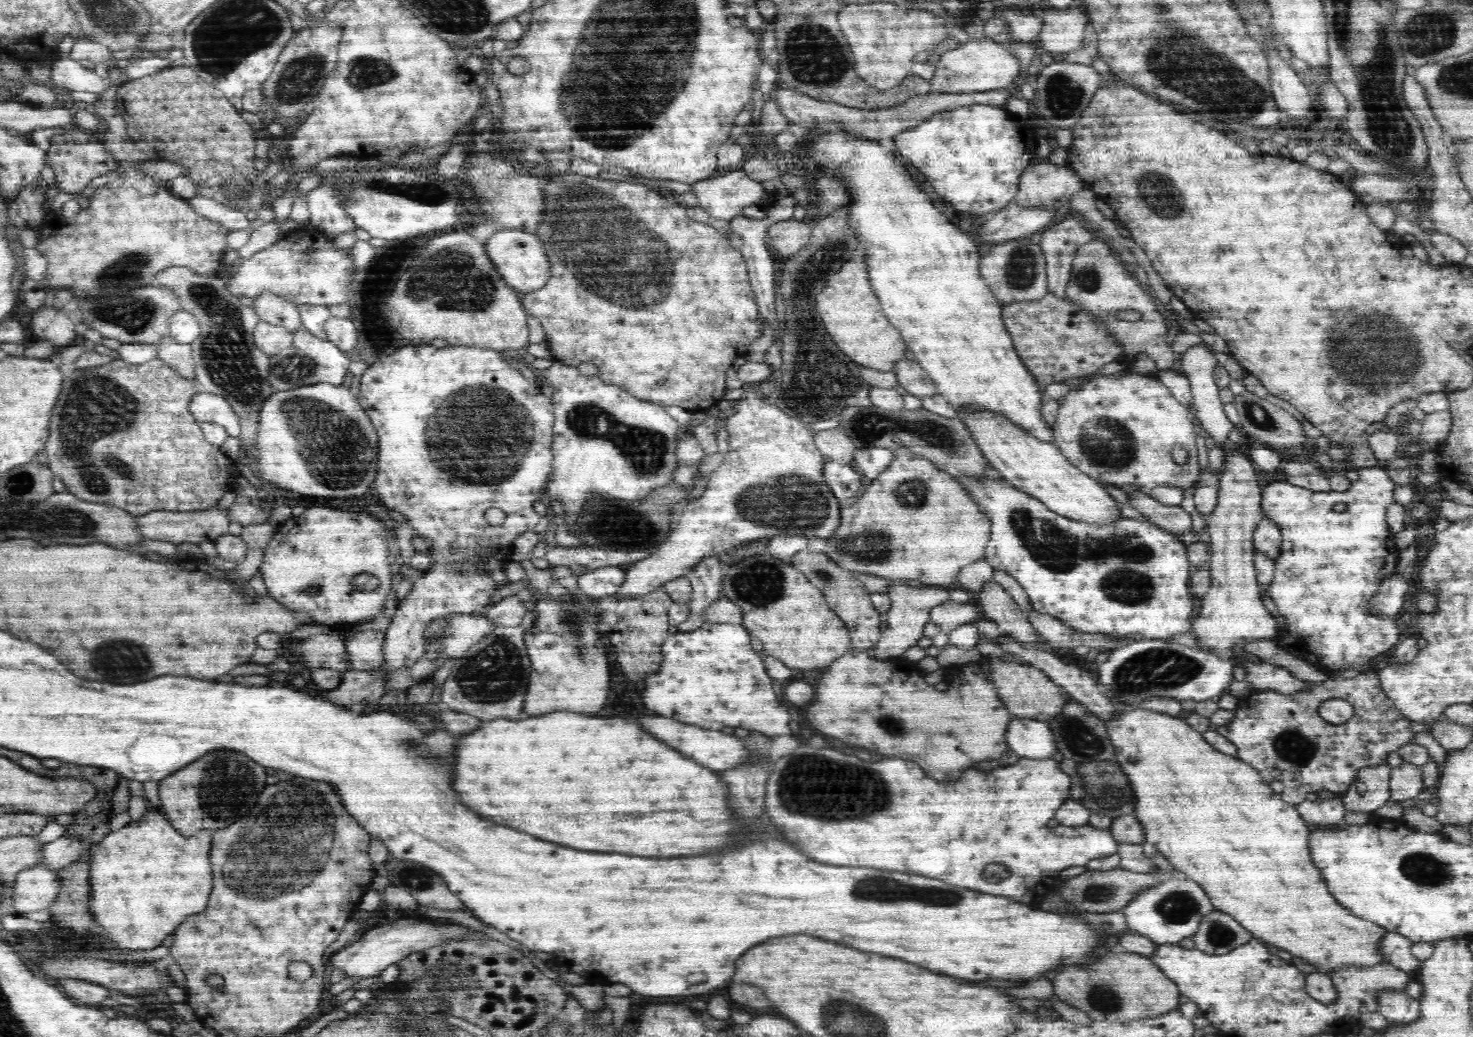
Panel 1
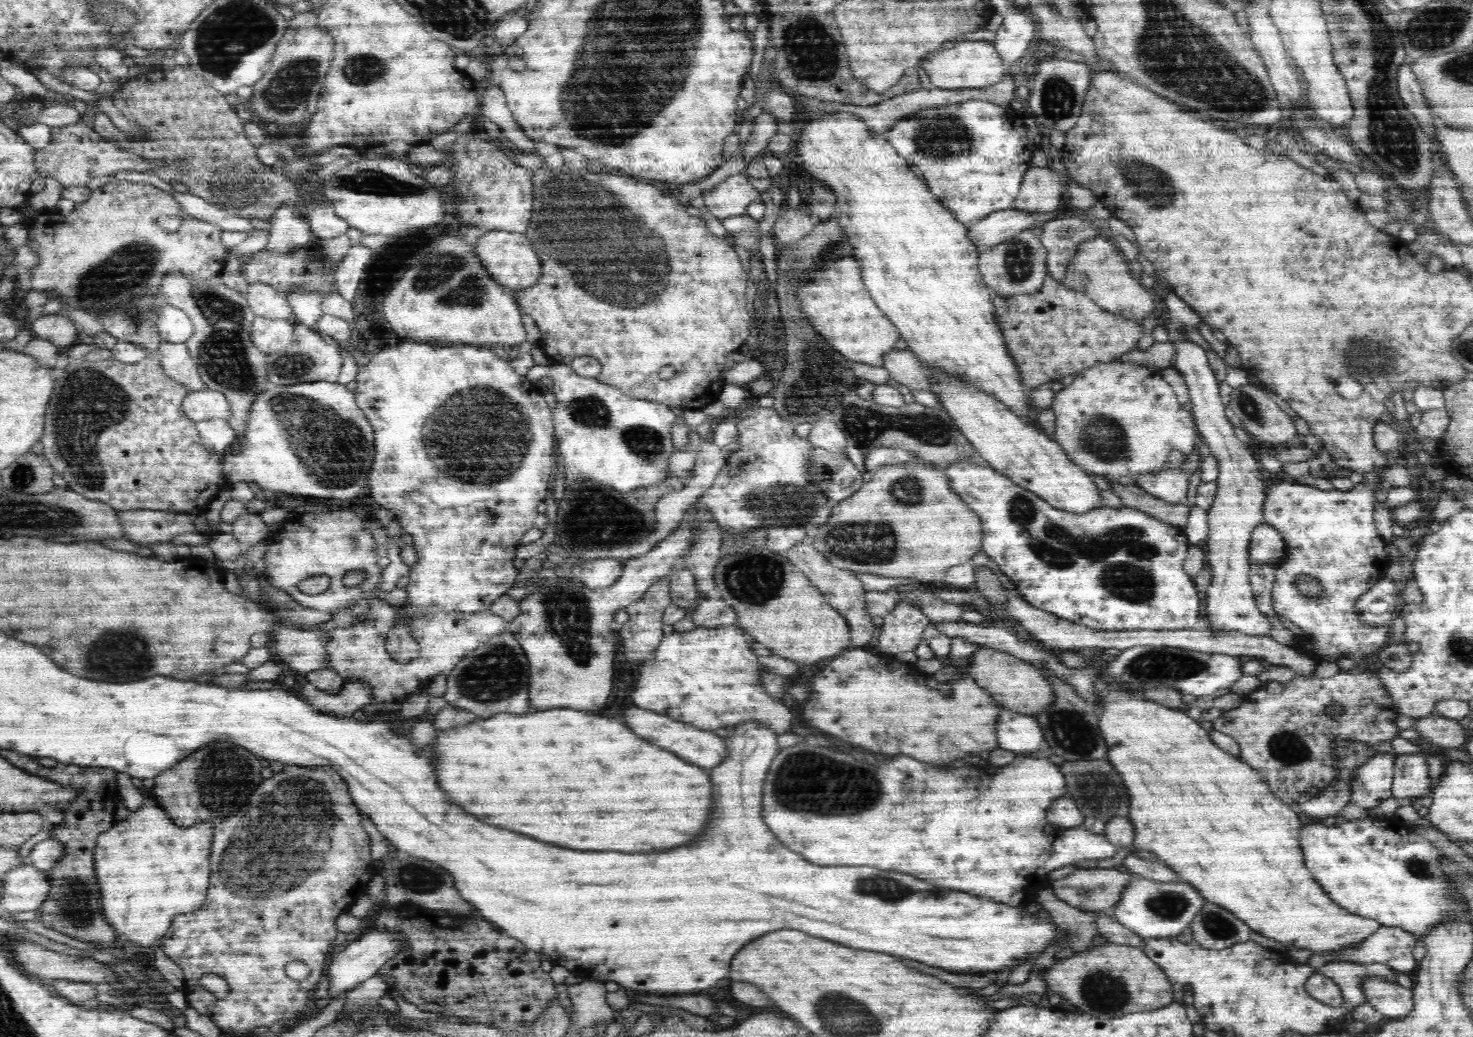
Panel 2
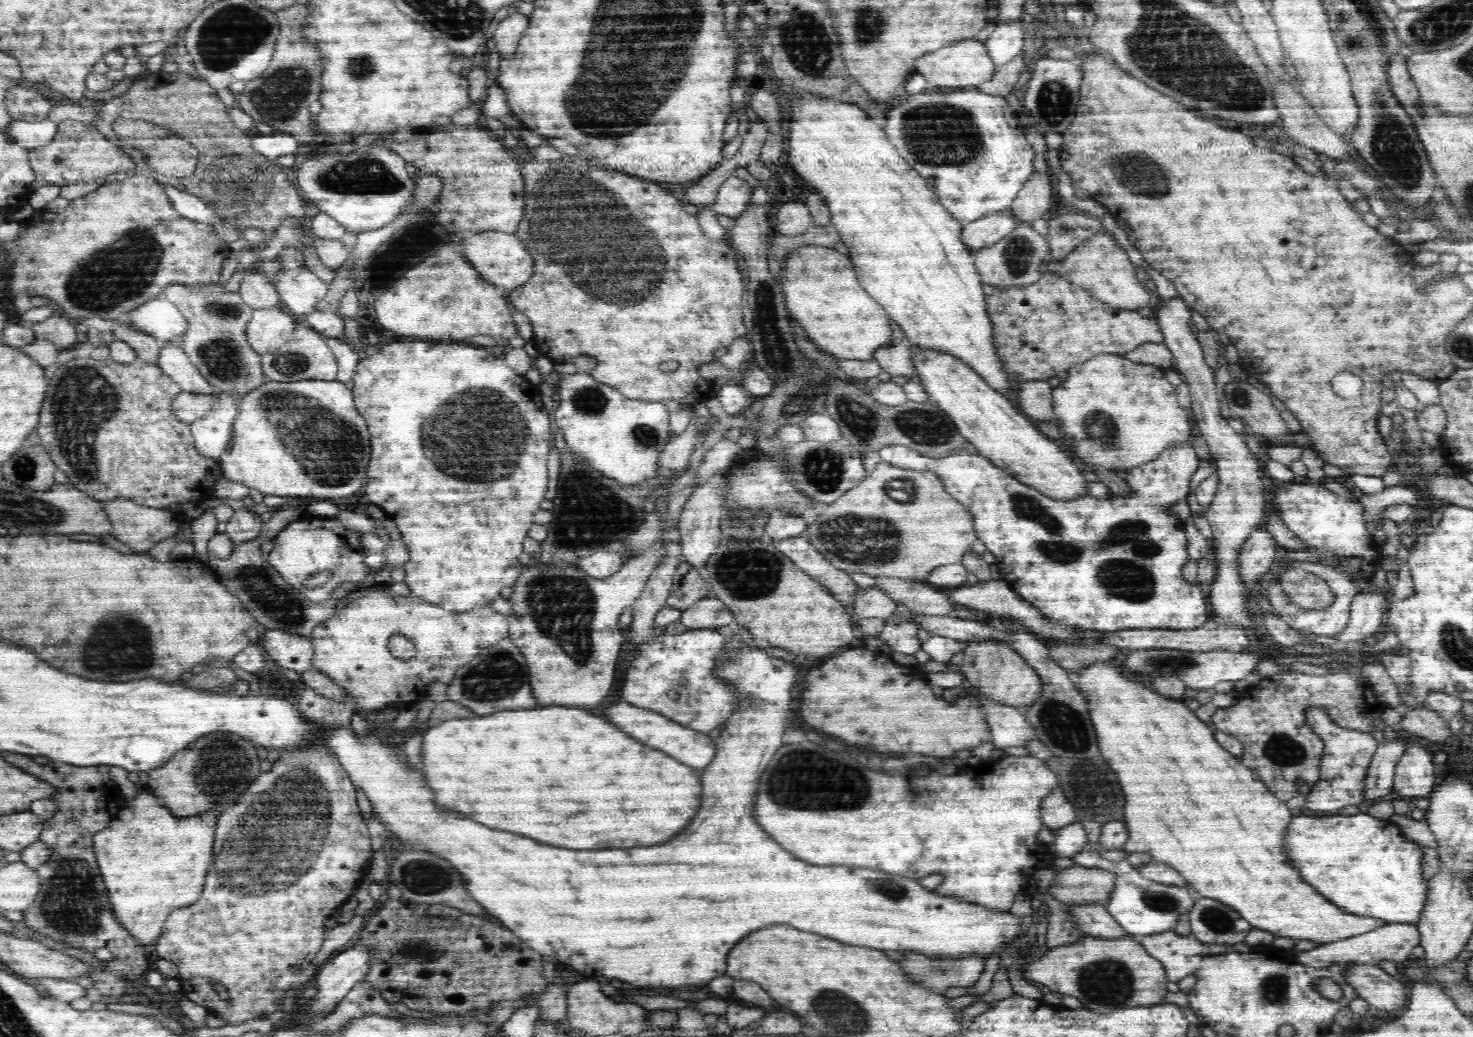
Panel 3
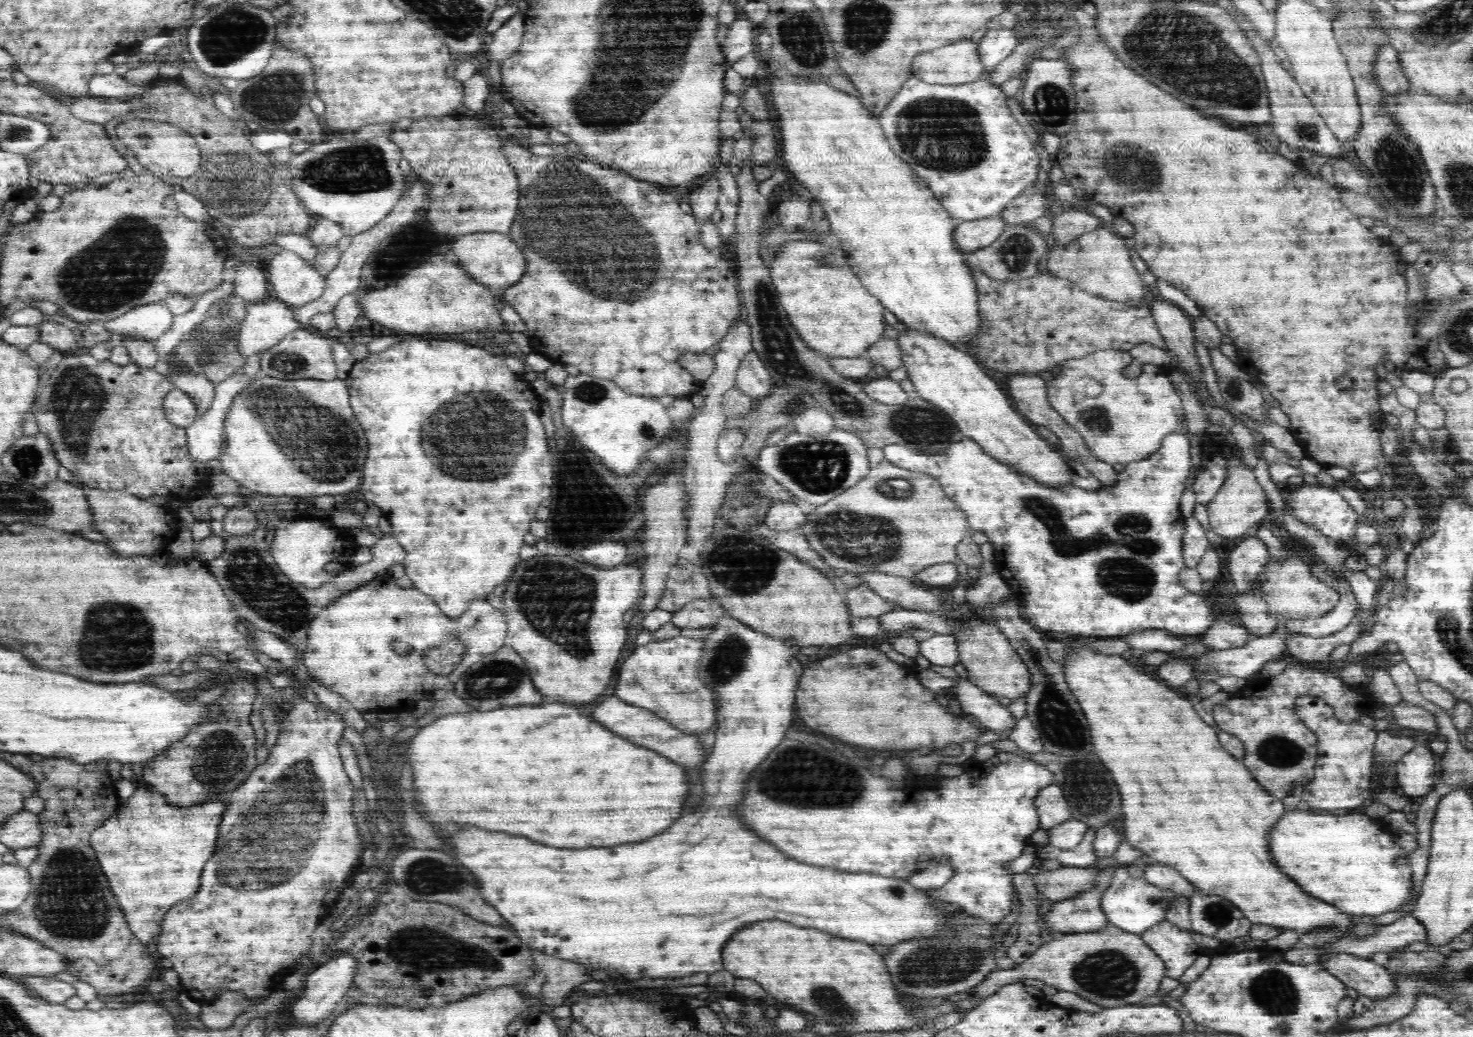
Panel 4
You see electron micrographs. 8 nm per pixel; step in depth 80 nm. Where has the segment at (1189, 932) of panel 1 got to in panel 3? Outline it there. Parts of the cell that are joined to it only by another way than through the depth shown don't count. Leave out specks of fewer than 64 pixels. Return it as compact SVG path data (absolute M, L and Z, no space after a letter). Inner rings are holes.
M1096 820L1080 821L1086 834L1088 834L1088 844L1086 848L1072 856L1075 864L1082 867L1099 868L1114 872L1116 874L1116 890L1110 894L1109 902L1106 904L1108 912L1114 920L1126 930L1127 934L1136 938L1137 935L1148 936L1148 934L1162 934L1176 928L1176 922L1180 916L1189 914L1196 905L1196 894L1191 887L1178 888L1178 886L1162 885L1157 882L1144 878L1137 869L1132 867L1128 859L1112 862L1102 858L1095 849L1094 844L1099 843L1102 824Z

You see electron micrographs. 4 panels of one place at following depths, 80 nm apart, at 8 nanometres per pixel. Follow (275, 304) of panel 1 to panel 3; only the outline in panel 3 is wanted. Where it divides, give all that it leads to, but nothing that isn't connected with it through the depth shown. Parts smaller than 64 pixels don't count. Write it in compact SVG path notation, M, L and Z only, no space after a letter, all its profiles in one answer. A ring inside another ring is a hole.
M248 268L243 274L238 292L246 305L253 310L259 310L259 308L286 310L274 284L252 268Z

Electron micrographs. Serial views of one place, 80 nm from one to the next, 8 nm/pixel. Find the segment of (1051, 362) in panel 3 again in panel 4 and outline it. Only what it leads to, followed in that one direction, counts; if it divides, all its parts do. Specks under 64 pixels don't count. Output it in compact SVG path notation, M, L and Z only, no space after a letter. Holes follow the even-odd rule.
M964 258L966 266L970 269L970 274L974 277L974 284L979 295L979 336L974 338L974 342L970 342L970 346L967 347L971 350L970 356L980 363L980 365L988 367L988 369L996 370L1010 376L1010 374L1036 374L1039 375L1041 372L1051 372L1055 370L1057 365L1062 365L1068 360L1083 358L1087 355L1093 354L1098 350L1118 350L1118 351L1130 351L1134 346L1142 343L1148 343L1160 348L1161 350L1167 350L1171 357L1174 359L1174 364L1178 359L1170 353L1170 348L1166 346L1165 338L1158 331L1157 325L1155 324L1154 318L1150 313L1149 306L1146 304L1145 298L1142 300L1141 307L1128 306L1125 303L1118 303L1110 301L1109 299L1101 298L1098 295L1089 294L1088 291L1081 290L1076 284L1068 279L1058 278L1056 275L1049 271L1042 271L1038 275L1034 275L1032 278L1024 278L1024 280L1016 280L1012 282L1010 280L998 280L996 278L990 278L988 274L984 274L981 270L978 270L977 266L974 266L973 262L969 262L968 258Z

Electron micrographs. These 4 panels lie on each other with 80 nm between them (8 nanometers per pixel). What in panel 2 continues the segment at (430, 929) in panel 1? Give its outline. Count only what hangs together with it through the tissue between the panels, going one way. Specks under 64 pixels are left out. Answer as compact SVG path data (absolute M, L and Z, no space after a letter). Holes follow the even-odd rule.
M374 931L360 938L354 937L340 949L336 949L328 959L324 973L328 979L328 998L332 999L342 992L352 990L364 980L376 975L378 968L383 966L387 959L394 958L402 946L402 937L398 936L398 933Z

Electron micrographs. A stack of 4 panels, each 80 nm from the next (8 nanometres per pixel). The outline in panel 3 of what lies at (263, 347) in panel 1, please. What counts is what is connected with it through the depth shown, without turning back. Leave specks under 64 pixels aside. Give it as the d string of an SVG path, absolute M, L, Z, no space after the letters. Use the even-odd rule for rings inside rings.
M259 308L259 310L253 310L245 332L246 342L257 354L270 353L290 338L299 323L299 319L287 309Z

